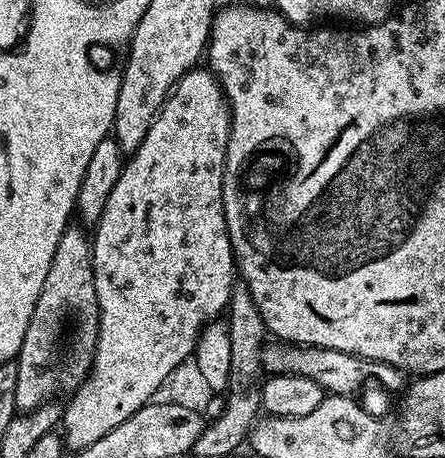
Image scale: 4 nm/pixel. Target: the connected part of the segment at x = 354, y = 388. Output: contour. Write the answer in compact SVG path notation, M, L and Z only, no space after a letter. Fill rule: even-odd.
M272 340L264 347L263 369L269 375L297 374L310 376L328 394L359 395L359 390L369 381L376 382L388 390L403 391L408 384L405 371L394 368L385 362L371 361L357 354L338 352L334 348L318 348L317 346L298 346L291 342Z

